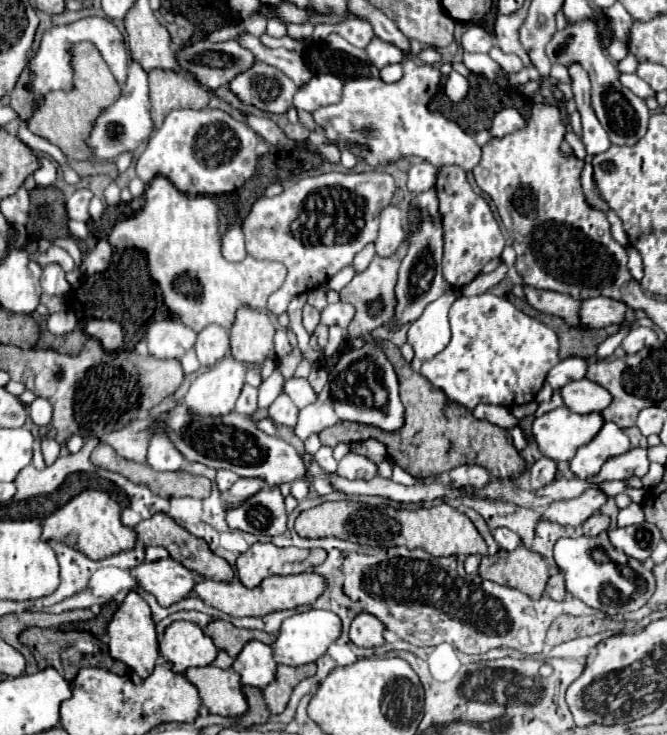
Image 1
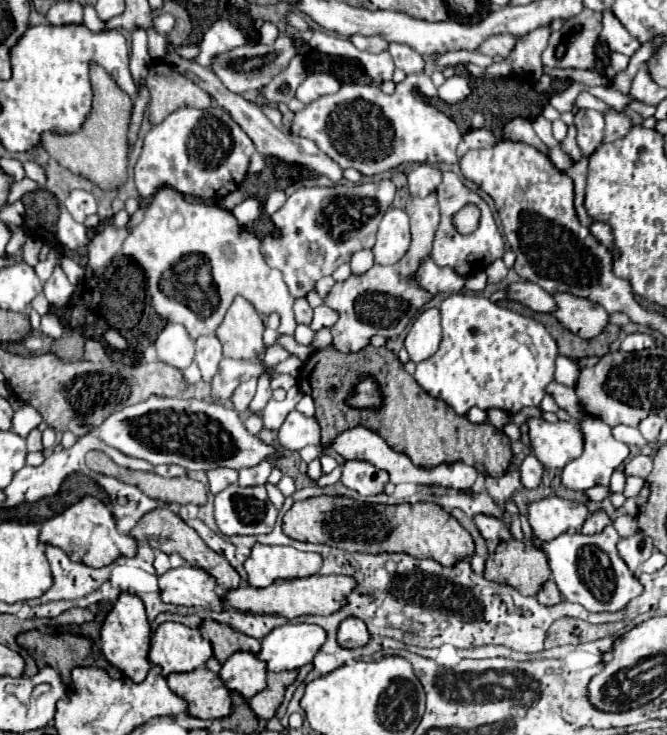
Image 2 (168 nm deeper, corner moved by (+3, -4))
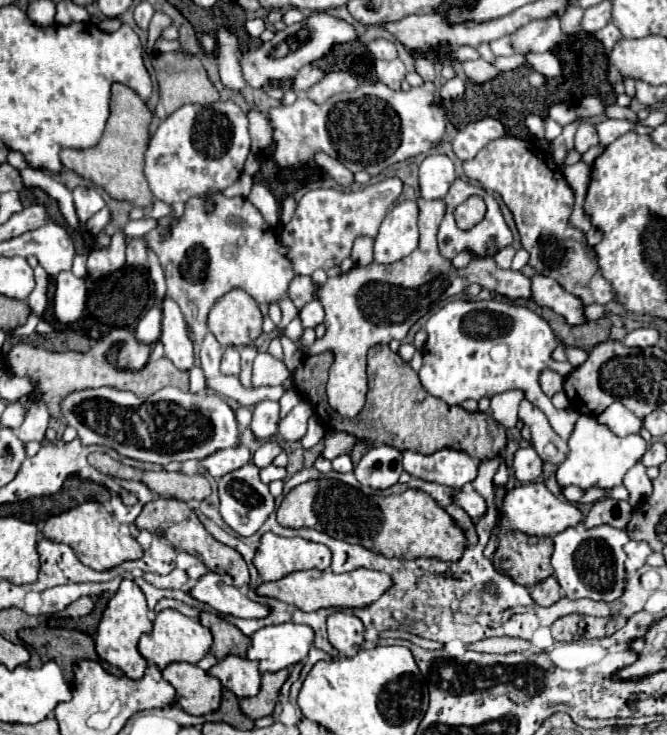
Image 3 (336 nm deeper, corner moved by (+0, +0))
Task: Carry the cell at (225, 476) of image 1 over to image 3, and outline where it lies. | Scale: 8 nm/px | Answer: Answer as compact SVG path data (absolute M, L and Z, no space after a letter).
M241 445L235 449L225 449L225 451L217 451L217 455L209 455L209 459L203 459L201 465L207 469L207 473L215 479L241 469L243 465L247 465L251 461L251 451Z

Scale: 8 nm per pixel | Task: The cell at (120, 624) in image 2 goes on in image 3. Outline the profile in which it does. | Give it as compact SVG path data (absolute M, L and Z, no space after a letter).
M123 579L117 595L113 595L111 601L107 603L103 617L99 621L99 627L97 627L97 635L95 635L97 655L103 661L107 661L109 665L119 667L131 679L141 679L147 671L147 661L143 659L143 655L137 649L141 635L151 631L151 621L149 621L147 613L149 613L149 609L147 609L147 601L145 601L143 591L133 581Z

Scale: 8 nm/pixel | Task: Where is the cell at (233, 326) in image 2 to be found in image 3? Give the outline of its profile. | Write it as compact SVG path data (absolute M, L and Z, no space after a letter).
M241 289L223 295L209 313L209 331L223 347L251 345L261 333L263 315L259 305Z

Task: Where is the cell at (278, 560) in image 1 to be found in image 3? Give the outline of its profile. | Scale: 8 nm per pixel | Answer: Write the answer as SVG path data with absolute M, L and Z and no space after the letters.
M265 533L253 559L263 581L277 581L293 571L327 569L331 551L321 543L311 543L301 537L279 537Z

